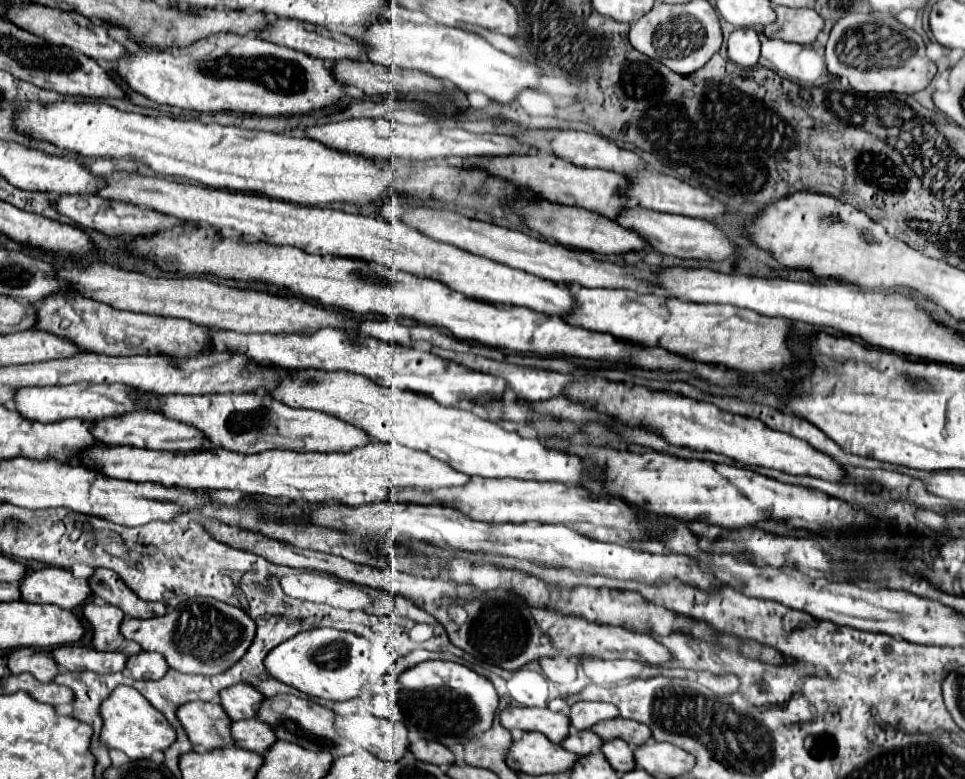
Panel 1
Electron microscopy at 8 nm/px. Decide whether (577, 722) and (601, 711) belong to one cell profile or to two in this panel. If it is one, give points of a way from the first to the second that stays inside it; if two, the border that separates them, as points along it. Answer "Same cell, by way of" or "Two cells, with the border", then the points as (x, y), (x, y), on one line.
Same cell, by way of (598, 707)

